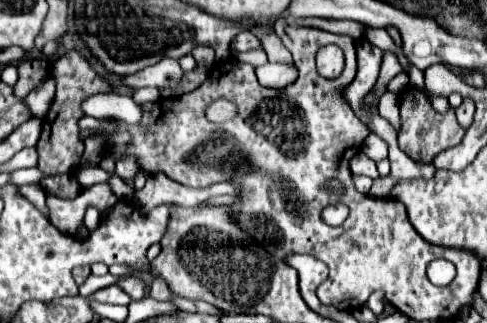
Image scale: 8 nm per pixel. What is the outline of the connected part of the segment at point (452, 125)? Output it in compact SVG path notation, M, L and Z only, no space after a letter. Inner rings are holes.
M409 84L409 88L411 88L411 94L401 92L403 108L401 108L401 132L397 137L398 146L415 162L429 164L439 152L459 144L465 130L459 126L453 108L447 114L439 114L439 112L433 110L433 106L431 106L431 102L429 102L429 98L427 98L427 94L423 90L413 88L411 84ZM405 98L409 98L409 100L405 100Z

